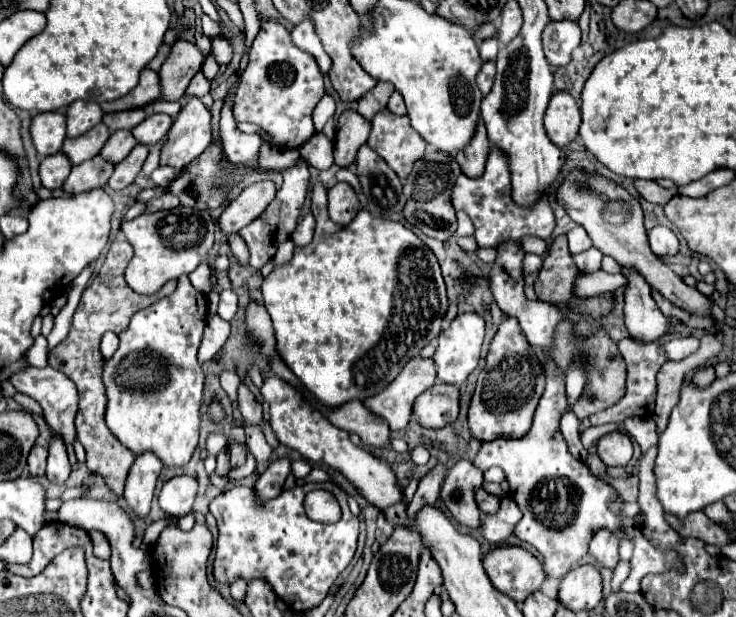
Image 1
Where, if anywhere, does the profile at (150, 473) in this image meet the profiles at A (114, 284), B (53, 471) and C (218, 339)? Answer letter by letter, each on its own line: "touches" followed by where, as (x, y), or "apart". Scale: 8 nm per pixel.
A: touches (127, 475)
B: apart
C: apart

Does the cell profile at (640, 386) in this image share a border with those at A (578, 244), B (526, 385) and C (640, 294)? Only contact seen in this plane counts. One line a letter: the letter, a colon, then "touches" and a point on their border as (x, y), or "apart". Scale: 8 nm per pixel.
A: apart
B: apart
C: touches (646, 343)

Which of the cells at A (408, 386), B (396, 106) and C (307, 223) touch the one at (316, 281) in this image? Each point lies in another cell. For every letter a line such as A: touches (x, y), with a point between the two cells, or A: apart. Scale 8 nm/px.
A: touches (393, 379)
B: apart
C: touches (313, 231)

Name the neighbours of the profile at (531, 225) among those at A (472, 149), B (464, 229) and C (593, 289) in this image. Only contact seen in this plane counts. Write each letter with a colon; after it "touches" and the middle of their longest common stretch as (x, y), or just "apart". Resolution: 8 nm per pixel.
A: touches (484, 167)
B: touches (469, 218)
C: apart

